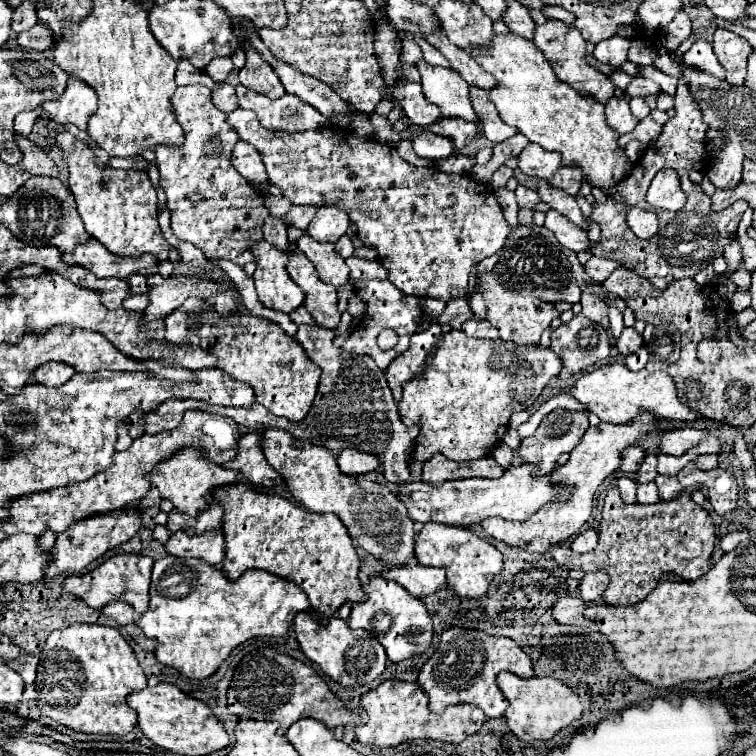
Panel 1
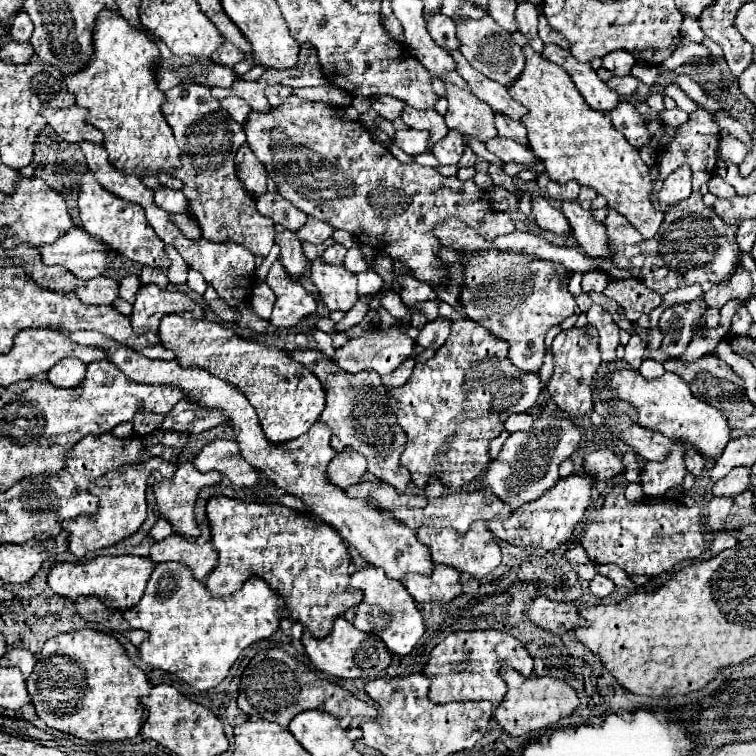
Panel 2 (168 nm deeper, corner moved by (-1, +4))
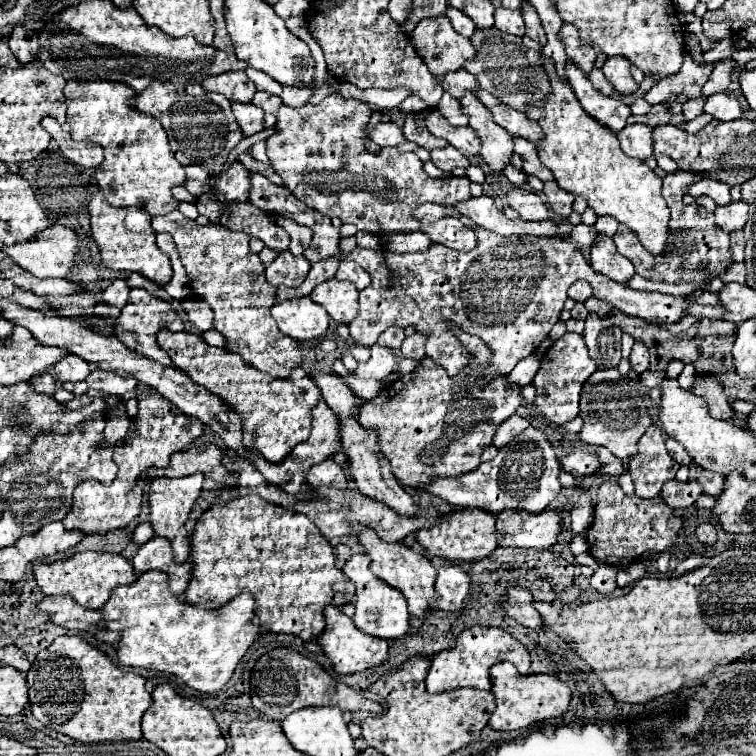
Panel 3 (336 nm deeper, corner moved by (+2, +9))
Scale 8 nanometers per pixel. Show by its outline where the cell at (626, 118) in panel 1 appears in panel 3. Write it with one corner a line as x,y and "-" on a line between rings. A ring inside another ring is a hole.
626,124
618,132
618,140
622,150
632,158
648,158
654,154
652,148
652,128
646,124

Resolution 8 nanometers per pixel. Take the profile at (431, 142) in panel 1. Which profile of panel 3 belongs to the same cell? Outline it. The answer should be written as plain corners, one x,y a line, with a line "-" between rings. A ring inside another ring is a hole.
392,120
380,122
374,130
368,130
368,136
370,136
370,140
374,140
378,146
398,146
398,144
406,142
402,128
400,128
396,122
392,122

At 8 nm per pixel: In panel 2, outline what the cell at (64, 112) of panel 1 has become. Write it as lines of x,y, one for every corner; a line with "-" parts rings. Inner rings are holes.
44,107
41,115
53,127
53,131
67,143
83,143
83,141
91,141
97,145
103,143
101,131
93,129
93,125
85,123
85,117
89,115
89,111
83,107
71,107
71,109

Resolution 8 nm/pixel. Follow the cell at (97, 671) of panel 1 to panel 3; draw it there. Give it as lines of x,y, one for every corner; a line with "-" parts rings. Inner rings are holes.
58,636
38,654
42,654
42,662
46,662
46,658
70,658
70,662
78,666
78,678
82,678
82,698
78,698
74,714
70,714
66,722
58,722
58,726
54,726
56,732
86,744
142,738
140,720
152,704
152,696
144,688
146,678
116,666
100,648
92,646
82,636

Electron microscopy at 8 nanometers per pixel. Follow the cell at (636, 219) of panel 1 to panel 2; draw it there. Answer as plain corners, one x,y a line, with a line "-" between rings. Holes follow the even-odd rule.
523,47
523,53
527,57
525,71
509,87
509,93
529,111
521,121
527,127
533,153
547,167
547,175
557,183
577,181
579,185
595,189
597,195
607,199
609,209
615,209
645,239
651,239
663,223
663,213
651,203
653,181
639,151
613,127
609,113
587,107
563,67
549,63
531,47

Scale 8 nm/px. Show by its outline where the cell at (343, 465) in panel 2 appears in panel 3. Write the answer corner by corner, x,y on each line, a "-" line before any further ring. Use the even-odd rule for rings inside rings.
328,458
316,466
310,468
310,472
306,474
306,482
312,488
320,488
320,486
332,486
332,488
348,488
348,478
346,472
342,470
342,466

